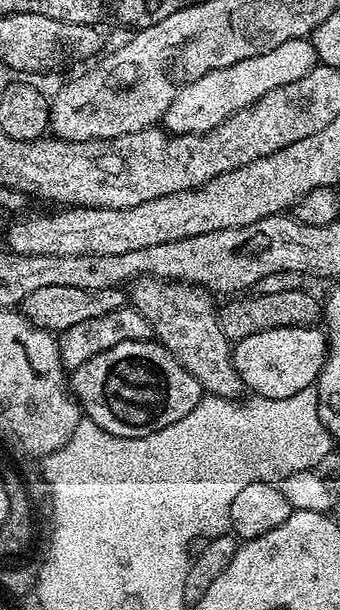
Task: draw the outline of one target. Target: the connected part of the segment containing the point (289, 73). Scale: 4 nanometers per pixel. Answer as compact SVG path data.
M290 39L266 54L242 59L222 70L208 71L202 78L179 91L178 97L174 98L164 115L163 127L171 135L208 133L238 110L246 109L262 97L276 92L282 85L289 85L304 77L315 65L316 57L311 41Z

